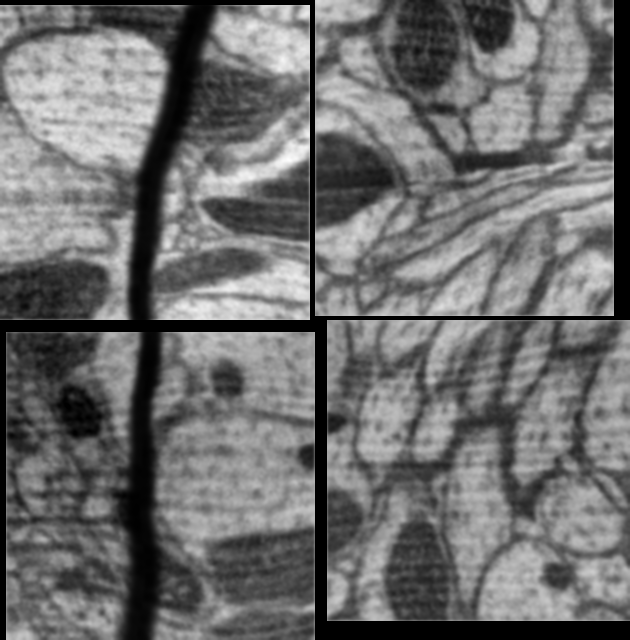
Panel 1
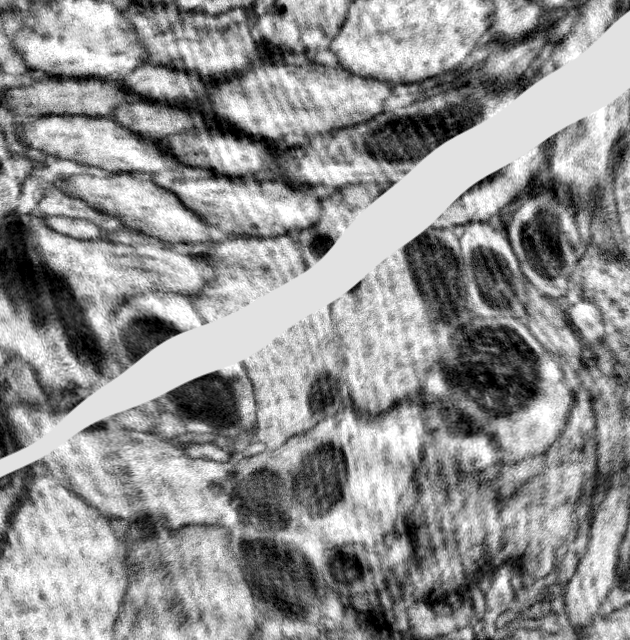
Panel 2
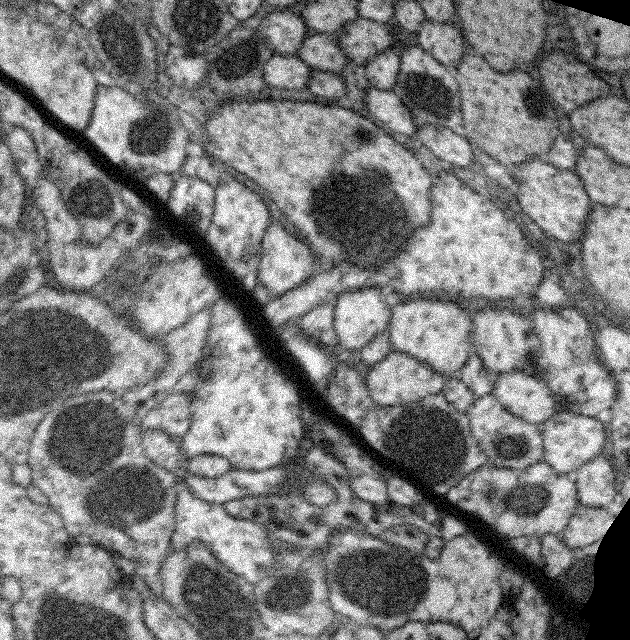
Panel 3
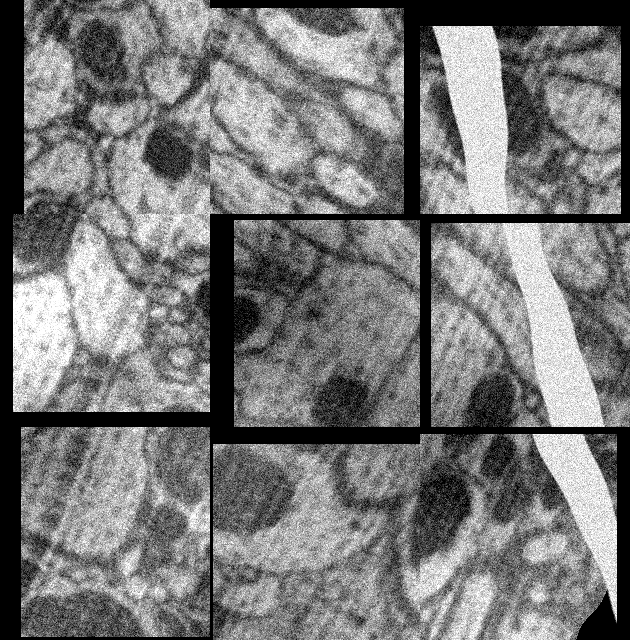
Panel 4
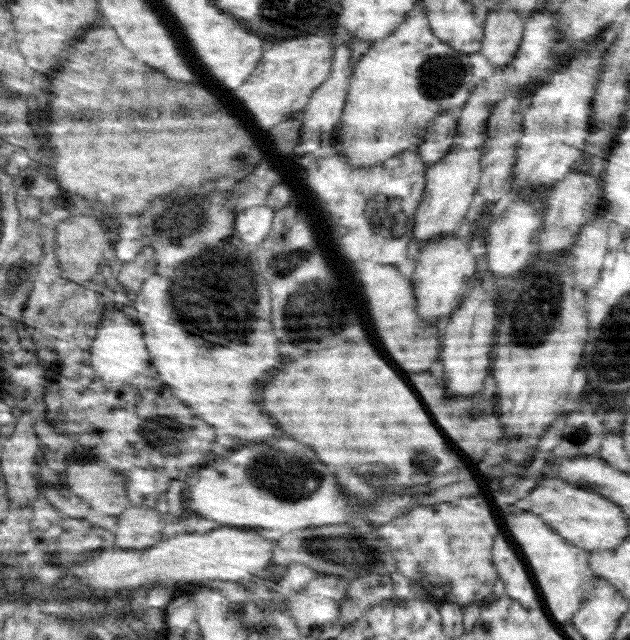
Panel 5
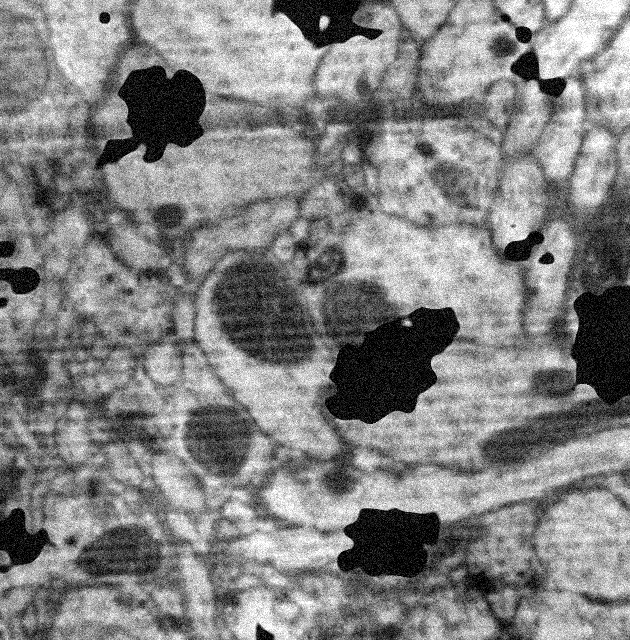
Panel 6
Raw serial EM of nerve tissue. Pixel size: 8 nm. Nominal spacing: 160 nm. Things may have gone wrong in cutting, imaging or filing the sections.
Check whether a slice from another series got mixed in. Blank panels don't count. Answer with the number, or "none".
3

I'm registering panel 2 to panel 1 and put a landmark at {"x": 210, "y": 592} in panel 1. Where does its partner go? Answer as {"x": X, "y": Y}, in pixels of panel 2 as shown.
{"x": 491, "y": 337}

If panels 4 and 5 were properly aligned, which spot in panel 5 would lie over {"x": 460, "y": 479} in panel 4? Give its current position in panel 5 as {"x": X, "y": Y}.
{"x": 308, "y": 495}

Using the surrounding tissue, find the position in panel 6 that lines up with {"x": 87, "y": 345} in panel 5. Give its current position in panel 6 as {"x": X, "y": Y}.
{"x": 132, "y": 356}

